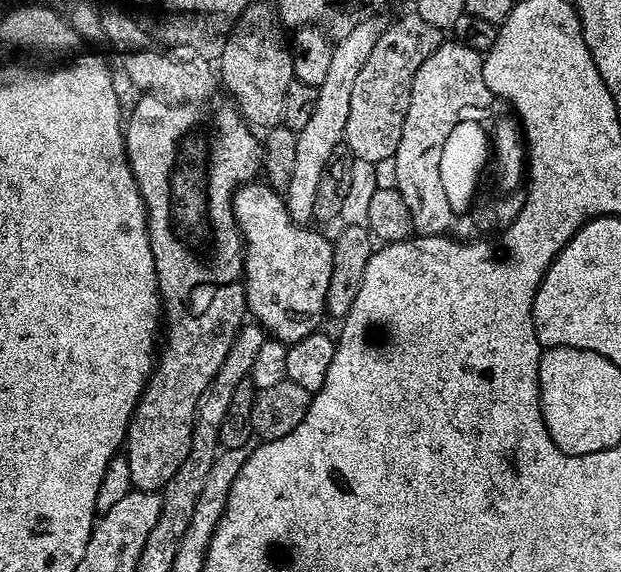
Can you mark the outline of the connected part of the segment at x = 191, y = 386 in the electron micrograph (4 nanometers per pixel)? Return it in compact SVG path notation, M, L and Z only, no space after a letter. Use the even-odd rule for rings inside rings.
M151 94L141 95L141 100L137 102L132 108L132 113L127 113L126 123L123 125L122 131L124 133L124 151L128 153L128 164L132 168L132 173L136 179L136 185L140 191L139 200L144 204L144 212L148 216L148 237L150 238L150 250L154 254L154 266L156 267L156 288L158 289L158 295L160 298L160 303L162 305L162 320L166 325L166 332L168 328L168 341L163 341L162 351L159 353L158 359L155 361L154 367L152 369L152 374L148 378L148 383L144 386L144 392L140 395L140 399L136 401L136 409L132 412L132 420L128 423L128 435L126 437L126 459L128 465L130 466L130 478L132 479L133 489L139 490L141 492L154 492L159 493L166 486L166 482L170 482L170 478L174 478L174 474L178 474L178 466L182 466L182 462L186 462L186 454L190 454L190 442L192 441L192 431L194 430L194 422L196 421L196 411L198 410L198 402L200 401L200 396L206 390L206 386L210 386L210 382L214 378L214 374L218 374L218 370L222 366L222 362L226 358L228 353L228 348L231 346L236 333L239 331L241 325L245 323L246 317L244 317L244 304L246 305L246 289L241 283L242 277L244 275L244 241L240 238L240 231L236 228L236 219L232 214L232 193L240 187L241 184L245 182L252 182L257 179L256 171L260 168L260 158L262 159L262 144L261 141L255 140L254 137L248 136L249 125L245 123L242 119L239 111L235 107L229 106L229 108L220 108L216 113L211 116L208 112L191 112L191 107L181 106L180 104L167 104L166 102L159 100L158 97Z

